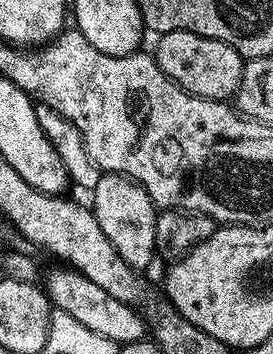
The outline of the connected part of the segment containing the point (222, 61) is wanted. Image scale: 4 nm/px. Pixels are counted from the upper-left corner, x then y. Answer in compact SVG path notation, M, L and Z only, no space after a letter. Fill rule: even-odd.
M164 31L158 39L159 44L153 50L155 63L181 90L202 99L223 101L239 87L245 60L233 45L188 31Z

